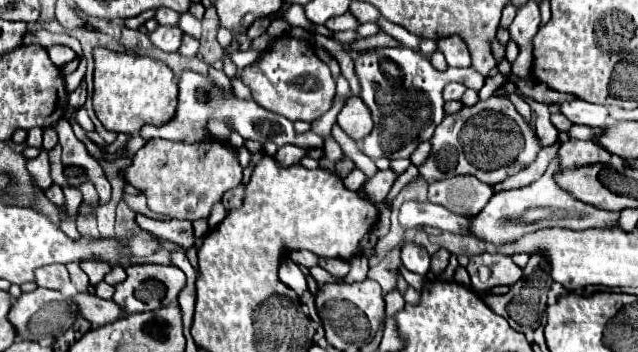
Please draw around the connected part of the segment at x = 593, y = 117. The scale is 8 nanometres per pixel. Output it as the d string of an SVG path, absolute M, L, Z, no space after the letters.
M574 99L574 101L562 101L558 103L558 107L560 107L560 113L576 125L586 125L596 129L608 123L608 109L604 105L594 105L594 103Z

